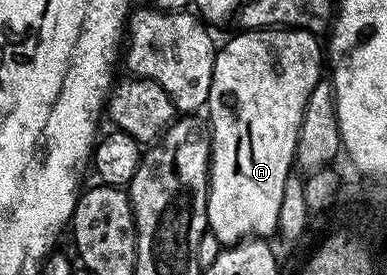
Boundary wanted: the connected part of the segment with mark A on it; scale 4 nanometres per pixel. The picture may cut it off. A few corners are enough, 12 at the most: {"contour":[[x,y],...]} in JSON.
{"contour":[[243,30],[214,55],[206,225],[277,231],[309,30]]}

